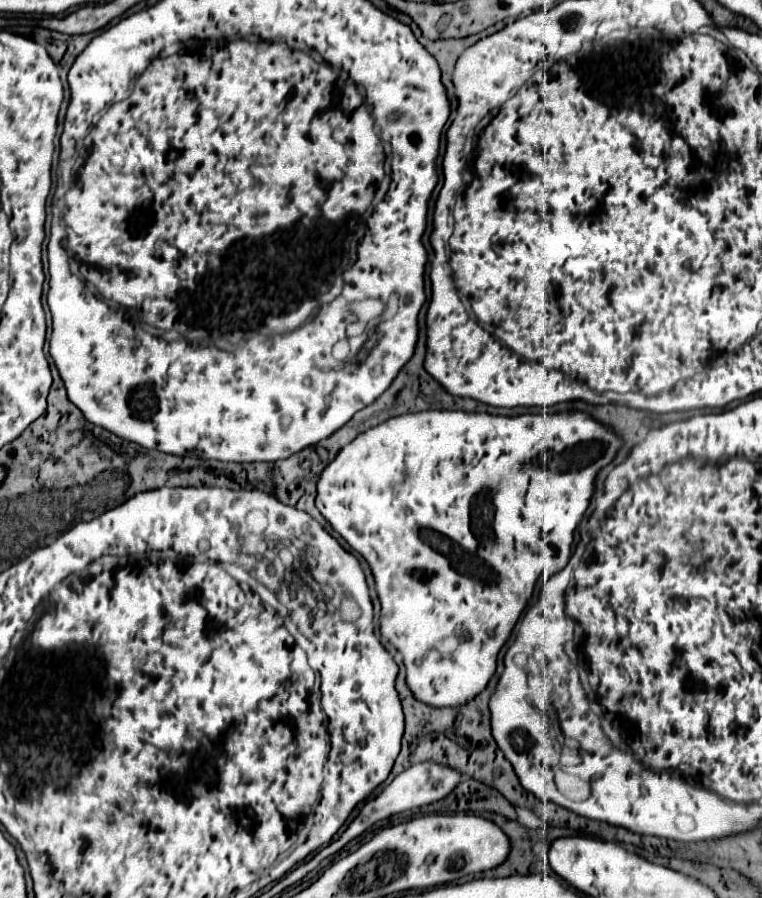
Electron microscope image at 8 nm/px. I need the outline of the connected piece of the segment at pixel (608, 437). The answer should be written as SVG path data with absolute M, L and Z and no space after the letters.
M428 410L408 416L396 416L368 432L356 436L350 444L346 444L338 456L328 464L318 480L318 496L316 506L324 514L324 518L332 524L332 528L356 550L364 556L368 566L372 568L378 596L382 604L380 612L380 630L382 634L398 648L404 656L406 664L406 682L414 696L434 708L440 706L462 706L472 696L482 692L496 672L496 658L506 638L510 636L520 612L526 608L530 600L538 576L548 578L566 566L572 554L574 528L580 524L582 514L590 504L590 496L594 492L596 472L612 462L618 448L622 446L620 436L600 424L594 422L584 412L566 412L566 414L524 414L524 416L490 416L490 414L466 414L466 412L450 412L450 410Z

